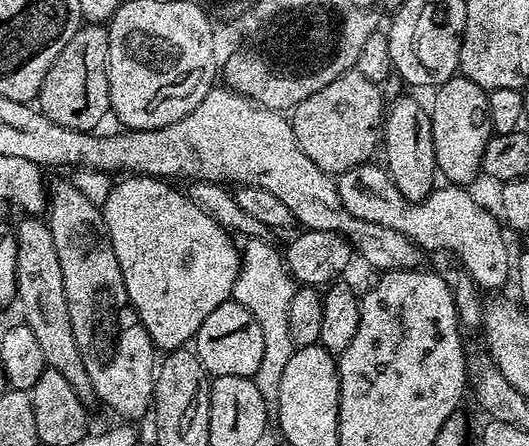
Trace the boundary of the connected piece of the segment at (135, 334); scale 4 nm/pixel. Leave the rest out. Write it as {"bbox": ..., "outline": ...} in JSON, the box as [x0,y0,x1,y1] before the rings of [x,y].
{"bbox":[47,180,159,423],"outline":[[[50,180],[47,185],[47,222],[55,241],[56,254],[59,255],[60,270],[63,271],[63,289],[66,292],[71,330],[79,354],[83,357],[87,376],[91,379],[91,386],[94,387],[96,400],[105,404],[111,412],[118,413],[121,416],[118,418],[129,423],[136,422],[136,417],[144,413],[146,416],[153,404],[153,382],[159,353],[144,323],[133,309],[133,304],[129,302],[119,259],[105,226],[104,212],[95,203],[91,203],[91,199],[85,198],[83,191],[79,191],[72,180]]]}

